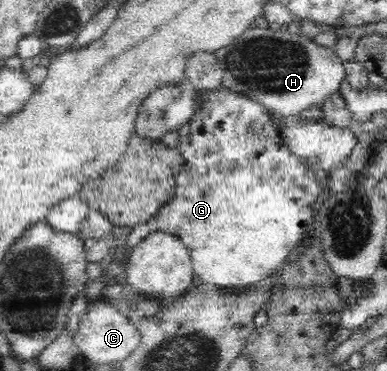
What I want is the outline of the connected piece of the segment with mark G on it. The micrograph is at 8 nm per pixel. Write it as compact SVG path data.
M222 85L212 90L202 90L200 97L204 102L194 116L178 129L178 147L183 152L184 166L181 177L177 179L177 193L163 209L155 215L156 224L160 231L177 236L183 245L189 249L193 262L193 269L198 282L204 282L212 287L247 287L255 284L261 279L267 279L273 271L277 270L292 253L293 249L301 243L307 227L313 223L314 204L320 197L322 187L316 179L316 172L305 160L294 156L289 152L285 140L275 130L275 116L263 107L260 103L253 101L243 94L235 93Z

